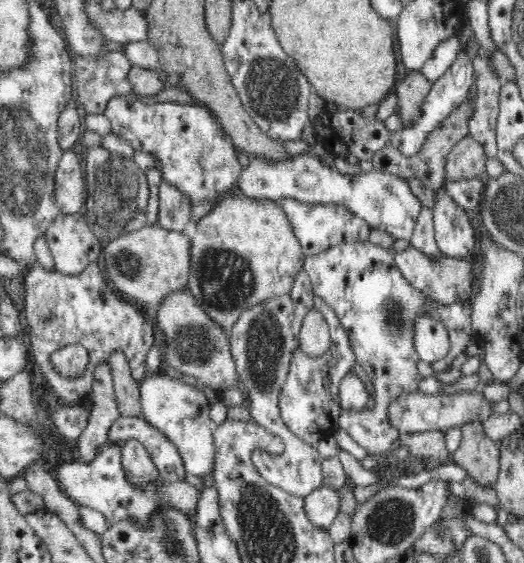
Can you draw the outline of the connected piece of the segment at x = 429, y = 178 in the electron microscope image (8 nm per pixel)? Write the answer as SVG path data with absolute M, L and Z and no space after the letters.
M466 99L458 105L444 121L428 133L422 149L410 156L408 163L414 171L414 177L418 177L420 183L433 190L442 187L447 155L454 145L469 133L468 120L475 104L476 99Z

